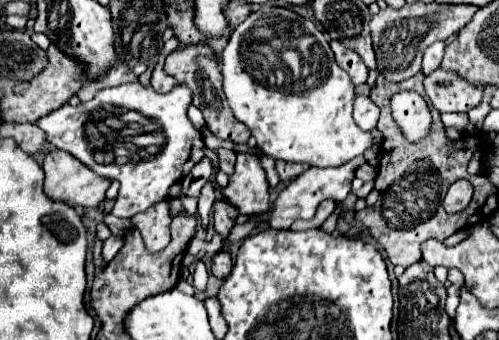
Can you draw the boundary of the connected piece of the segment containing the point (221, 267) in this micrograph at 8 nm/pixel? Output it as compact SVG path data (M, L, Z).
M221 250L217 256L213 256L211 260L211 272L217 276L217 278L227 278L233 270L233 258L229 252Z

